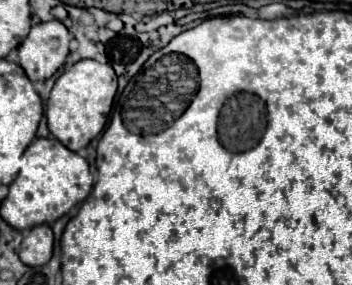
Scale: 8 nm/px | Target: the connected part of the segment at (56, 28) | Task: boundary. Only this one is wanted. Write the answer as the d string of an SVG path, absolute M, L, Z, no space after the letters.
M39 22L19 46L19 64L31 82L51 78L69 54L71 34L59 22Z

